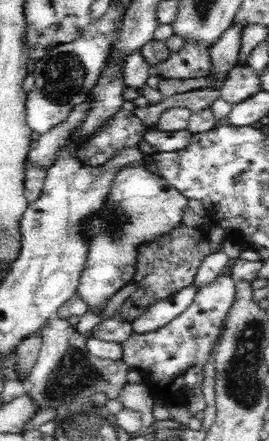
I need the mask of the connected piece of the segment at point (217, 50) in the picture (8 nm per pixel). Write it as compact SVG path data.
M233 22L230 27L225 29L220 39L211 45L210 60L212 60L212 67L210 67L208 76L220 77L222 80L220 85L216 84L216 86L210 86L210 88L218 88L220 90L227 73L239 64L242 30L240 24Z

